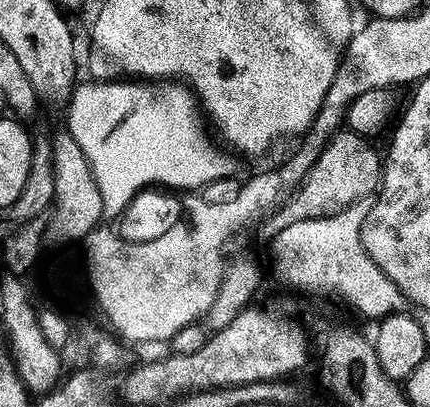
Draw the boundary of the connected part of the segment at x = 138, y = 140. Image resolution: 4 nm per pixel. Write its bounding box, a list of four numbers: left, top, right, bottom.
[65,79,235,218]

